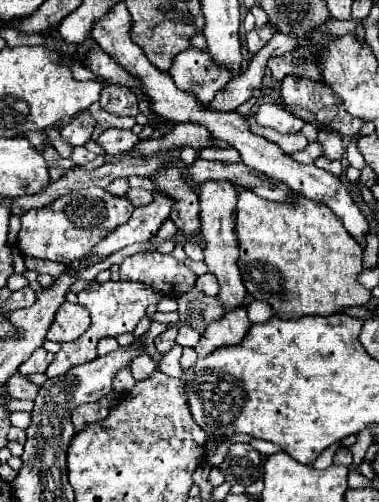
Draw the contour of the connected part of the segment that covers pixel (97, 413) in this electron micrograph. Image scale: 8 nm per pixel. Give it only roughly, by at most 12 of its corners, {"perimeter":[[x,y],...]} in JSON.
{"perimeter":[[99,403],[73,409],[75,429],[105,419],[109,409]]}

